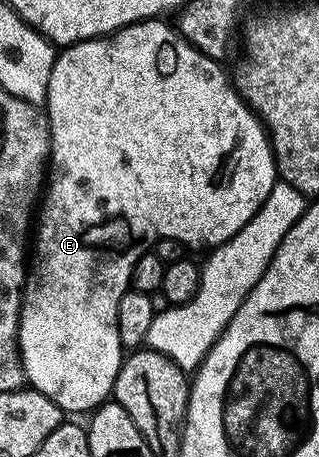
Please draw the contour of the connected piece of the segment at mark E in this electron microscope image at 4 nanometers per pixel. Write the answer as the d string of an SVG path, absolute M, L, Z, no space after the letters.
M161 19L141 21L137 25L119 30L108 39L84 41L62 48L51 71L47 102L49 130L53 140L51 180L39 209L39 224L35 229L35 260L25 283L17 342L21 348L21 366L26 382L33 391L57 404L65 415L92 414L114 396L113 388L116 387L123 364L123 346L119 339L119 303L130 292L135 263L139 263L141 256L157 247L160 241L178 241L189 249L218 249L235 239L235 235L239 235L239 231L243 231L243 227L247 227L247 223L251 223L251 219L259 215L263 203L267 203L267 195L271 195L279 180L277 160L273 154L273 144L269 142L269 134L261 118L237 92L237 86L230 74L228 77L218 62L200 53L172 24L169 26L164 25L165 23Z

